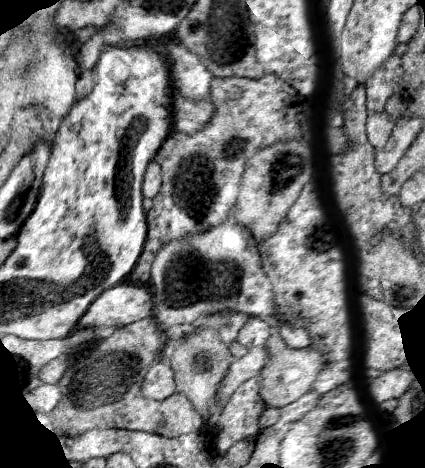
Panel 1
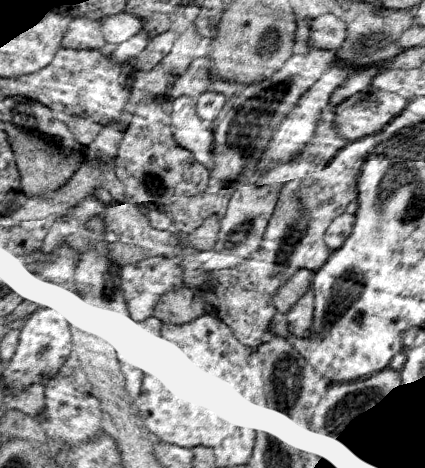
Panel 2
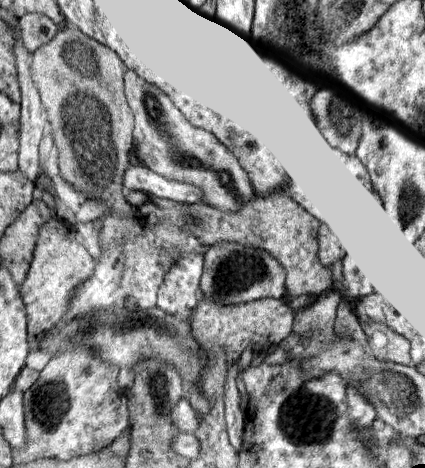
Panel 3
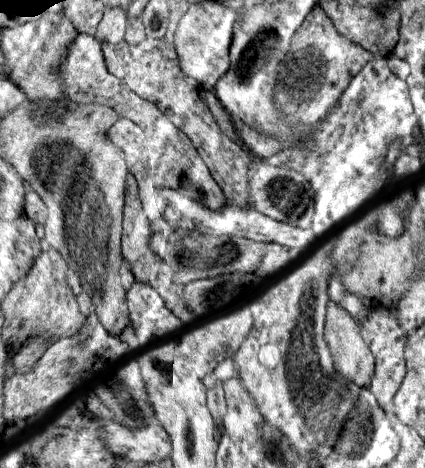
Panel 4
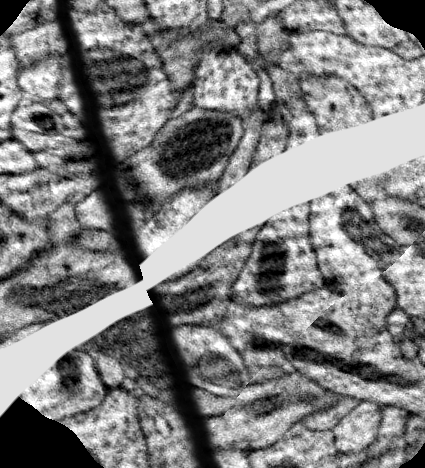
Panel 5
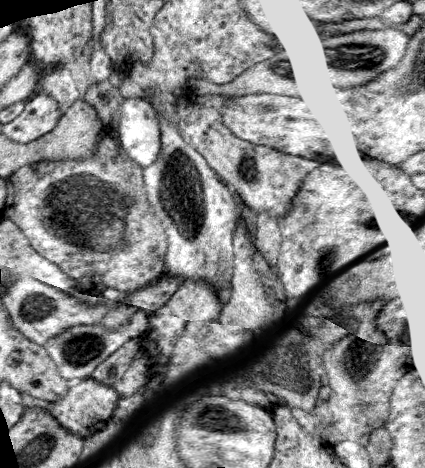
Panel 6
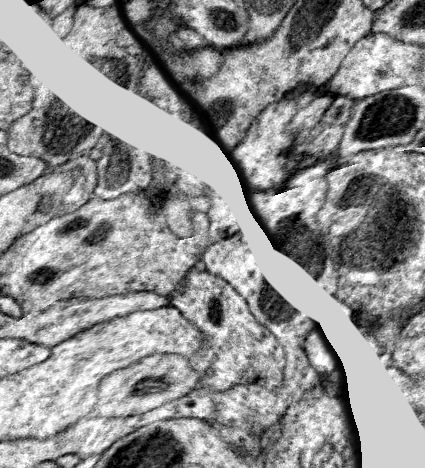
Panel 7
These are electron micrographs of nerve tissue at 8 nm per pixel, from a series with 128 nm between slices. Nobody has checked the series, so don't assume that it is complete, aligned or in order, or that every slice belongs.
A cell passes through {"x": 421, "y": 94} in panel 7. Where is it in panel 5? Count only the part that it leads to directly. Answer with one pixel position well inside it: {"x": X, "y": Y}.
{"x": 32, "y": 113}

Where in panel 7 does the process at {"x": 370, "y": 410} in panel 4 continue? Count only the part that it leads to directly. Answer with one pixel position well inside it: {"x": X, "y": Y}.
{"x": 47, "y": 399}

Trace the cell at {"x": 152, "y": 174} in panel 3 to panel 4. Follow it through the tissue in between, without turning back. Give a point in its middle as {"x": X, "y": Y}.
{"x": 249, "y": 223}

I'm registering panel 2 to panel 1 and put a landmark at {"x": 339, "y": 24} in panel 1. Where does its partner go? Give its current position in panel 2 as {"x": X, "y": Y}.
{"x": 80, "y": 375}

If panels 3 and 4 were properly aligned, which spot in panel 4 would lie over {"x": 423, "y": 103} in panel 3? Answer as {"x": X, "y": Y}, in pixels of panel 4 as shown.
{"x": 398, "y": 149}

